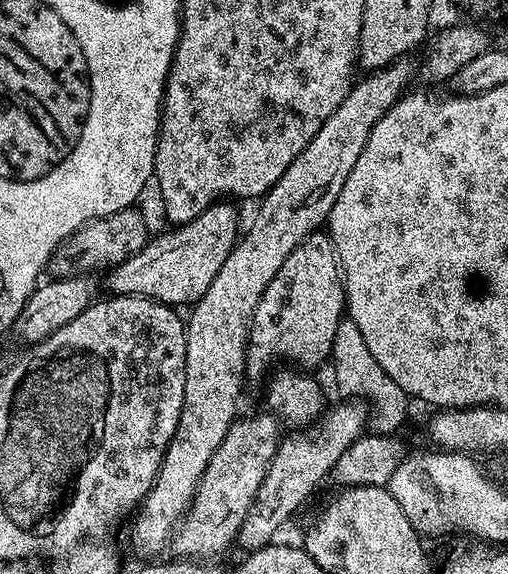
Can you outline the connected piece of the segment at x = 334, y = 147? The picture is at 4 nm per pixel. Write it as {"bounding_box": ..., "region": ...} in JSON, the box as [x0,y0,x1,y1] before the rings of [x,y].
{"bounding_box":[132,57,418,557],"region":[[[405,57],[395,59],[389,67],[377,67],[364,80],[353,82],[352,89],[347,97],[342,101],[342,105],[338,105],[338,109],[334,109],[334,113],[330,113],[330,117],[326,117],[326,121],[322,125],[322,129],[318,129],[318,133],[314,133],[314,137],[310,141],[310,145],[306,145],[306,149],[302,149],[302,153],[298,153],[298,157],[294,157],[294,161],[290,165],[290,169],[286,169],[286,173],[282,173],[282,177],[278,177],[278,181],[268,191],[267,195],[259,200],[260,208],[256,211],[256,216],[252,219],[252,224],[247,224],[246,230],[243,232],[242,238],[237,242],[236,248],[230,253],[230,257],[226,257],[226,261],[222,264],[222,269],[218,269],[218,277],[214,277],[214,281],[210,281],[210,289],[206,289],[206,293],[202,293],[202,297],[197,303],[191,304],[190,311],[192,316],[187,316],[186,330],[188,340],[186,341],[186,385],[184,386],[184,400],[182,401],[182,413],[178,421],[178,429],[174,433],[174,437],[168,443],[168,448],[164,454],[162,465],[156,474],[154,485],[149,489],[148,496],[139,508],[136,520],[132,523],[132,547],[140,555],[152,555],[148,557],[156,557],[163,547],[169,546],[172,533],[176,530],[176,526],[180,524],[184,514],[188,511],[193,497],[196,495],[196,486],[202,477],[202,473],[206,469],[206,465],[210,465],[210,457],[214,457],[214,449],[218,449],[218,445],[222,445],[222,437],[226,437],[226,433],[231,429],[234,420],[237,418],[236,402],[240,399],[240,386],[246,383],[246,368],[244,366],[244,356],[248,349],[248,326],[252,324],[252,314],[258,305],[258,301],[262,297],[262,293],[266,289],[266,285],[270,285],[270,281],[274,281],[274,273],[278,273],[278,269],[282,269],[282,261],[286,261],[286,257],[290,257],[290,253],[298,244],[309,235],[319,232],[321,228],[327,224],[330,209],[334,209],[334,201],[338,201],[338,193],[342,193],[342,185],[346,185],[346,177],[350,177],[350,169],[354,169],[354,164],[358,162],[358,156],[362,154],[362,149],[366,149],[366,141],[370,137],[370,133],[374,129],[374,125],[382,118],[389,109],[396,104],[397,99],[405,92],[408,82],[417,74],[418,63],[415,58]]]}

